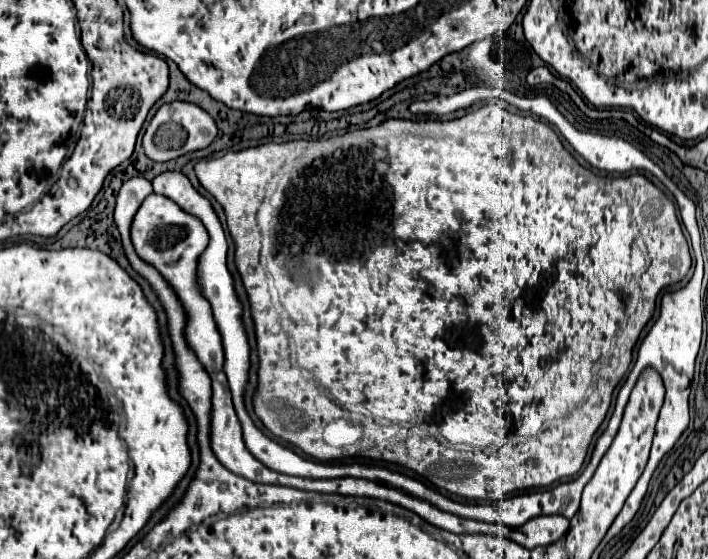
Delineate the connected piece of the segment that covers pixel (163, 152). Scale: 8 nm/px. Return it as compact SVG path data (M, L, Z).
M177 101L177 103L167 103L167 105L159 107L159 111L151 119L151 123L143 135L141 145L145 149L145 155L151 161L165 163L165 161L177 159L181 155L187 155L191 151L199 151L199 149L209 147L215 137L217 137L217 127L215 127L213 117L209 117L209 113L201 111L193 103Z

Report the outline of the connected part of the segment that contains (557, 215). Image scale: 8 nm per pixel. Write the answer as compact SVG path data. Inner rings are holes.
M497 100L492 103L487 103L483 107L479 107L477 111L471 111L467 113L465 117L461 119L453 119L453 121L443 121L439 119L422 119L420 121L403 121L403 119L391 119L391 121L385 121L373 129L361 129L361 131L353 131L353 133L345 133L341 137L329 137L325 141L289 141L289 143L267 143L267 145L259 145L259 147L253 147L253 149L243 149L243 151L237 151L237 153L227 153L223 155L221 159L209 159L209 161L199 161L195 165L195 173L197 173L197 179L199 183L223 205L225 209L225 215L227 215L227 227L229 227L229 233L231 237L235 239L235 263L237 263L237 269L241 273L241 279L243 279L243 285L249 293L249 301L251 301L251 315L253 315L253 321L255 321L255 333L257 333L257 349L259 349L259 389L255 393L255 413L257 417L263 421L263 425L275 435L275 437L281 437L285 439L287 443L299 447L303 453L319 459L319 461L339 461L339 459L349 459L355 457L355 459L369 459L369 461L385 461L385 463L393 463L393 465L401 465L405 469L411 469L415 473L419 473L421 477L429 479L433 483L433 465L435 465L435 487L439 489L445 489L449 491L451 495L457 495L457 497L463 497L463 499L474 499L481 501L500 501L513 492L525 492L529 489L535 489L535 487L549 487L551 483L555 481L561 481L565 477L573 477L583 461L585 461L585 455L587 455L587 447L595 435L595 431L599 429L599 425L603 423L605 415L607 415L607 409L611 405L611 393L615 389L615 385L621 381L621 377L625 375L625 371L629 369L629 363L631 363L631 351L633 351L633 345L637 343L639 339L639 333L641 329L645 327L645 323L651 319L653 315L653 309L655 309L655 301L657 301L657 295L661 293L663 287L671 285L671 283L677 283L685 277L685 273L689 271L691 267L691 255L689 255L689 245L683 237L683 231L681 231L681 225L675 217L675 205L673 201L669 201L665 197L665 193L661 189L657 189L645 175L641 173L635 173L635 175L629 175L629 177L615 177L609 179L609 177L599 177L595 175L593 171L581 167L573 157L571 153L561 145L557 133L545 125L543 121L531 117L532 115L512 113L510 111L505 111L503 109L503 104L506 104L503 100ZM285 163L299 163L299 179L289 183L287 181L287 175L289 175L289 169L285 167ZM309 265L317 265L317 271L319 275L315 277L315 283L309 281L309 275L305 275L305 271L309 269ZM341 417L347 417L347 419L357 419L361 425L363 425L363 437L345 447L345 449L339 449L339 447L331 447L325 443L323 439L323 431L325 427L335 421L335 419L341 419Z

